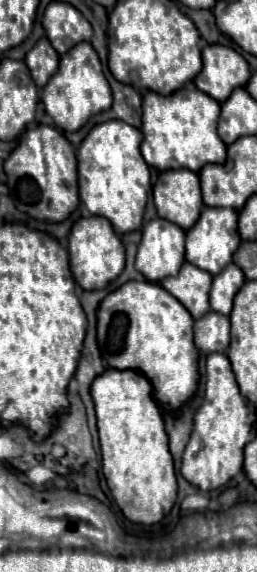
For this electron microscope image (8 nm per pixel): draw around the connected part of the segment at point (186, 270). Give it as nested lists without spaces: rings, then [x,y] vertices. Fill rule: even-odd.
[[[184,262],[180,272],[176,276],[168,276],[160,280],[160,286],[164,286],[176,300],[180,300],[192,318],[200,318],[210,310],[208,302],[208,290],[212,284],[212,276],[190,262]]]

